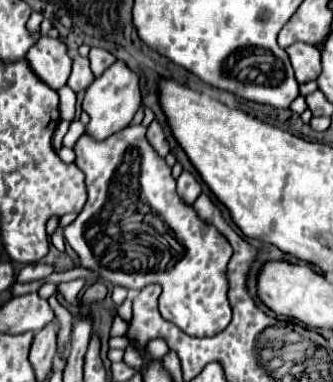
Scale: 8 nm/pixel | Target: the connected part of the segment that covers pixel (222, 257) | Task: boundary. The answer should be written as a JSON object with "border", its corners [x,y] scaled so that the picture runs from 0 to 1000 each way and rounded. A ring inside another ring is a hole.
{"border":[[[390,325],[318,366],[240,356],[222,398],[222,429],[258,461],[264,524],[234,571],[192,597],[192,623],[240,670],[240,696],[282,707],[306,733],[384,759],[426,759],[438,743],[474,738],[486,751],[474,806],[492,838],[529,848],[565,880],[661,874],[697,838],[679,717],[697,644],[649,592],[595,571],[577,534],[547,529],[529,503],[517,440],[444,372],[438,335]]]}

